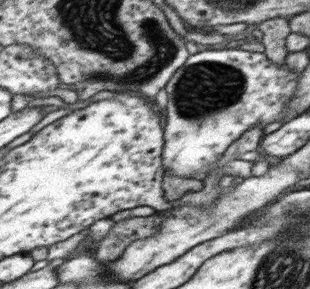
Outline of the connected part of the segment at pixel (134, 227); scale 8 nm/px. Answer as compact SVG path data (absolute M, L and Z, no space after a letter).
M155 213L147 218L127 218L111 227L107 236L97 241L95 258L107 263L117 260L133 241L153 237L162 226L162 216Z

